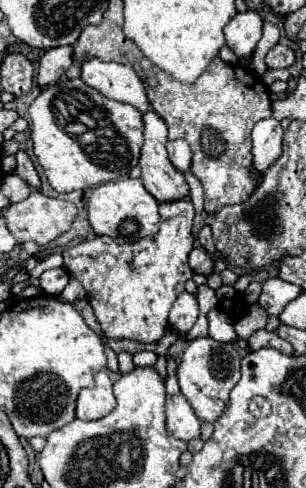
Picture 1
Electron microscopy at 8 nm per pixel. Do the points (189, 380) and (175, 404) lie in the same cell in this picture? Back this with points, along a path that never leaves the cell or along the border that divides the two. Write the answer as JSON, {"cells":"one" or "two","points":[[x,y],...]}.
{"cells":"two","points":[[178,362],[177,379],[179,382],[180,392],[188,401],[188,404],[192,406],[194,414],[196,414],[196,416],[201,420],[201,423]]}

